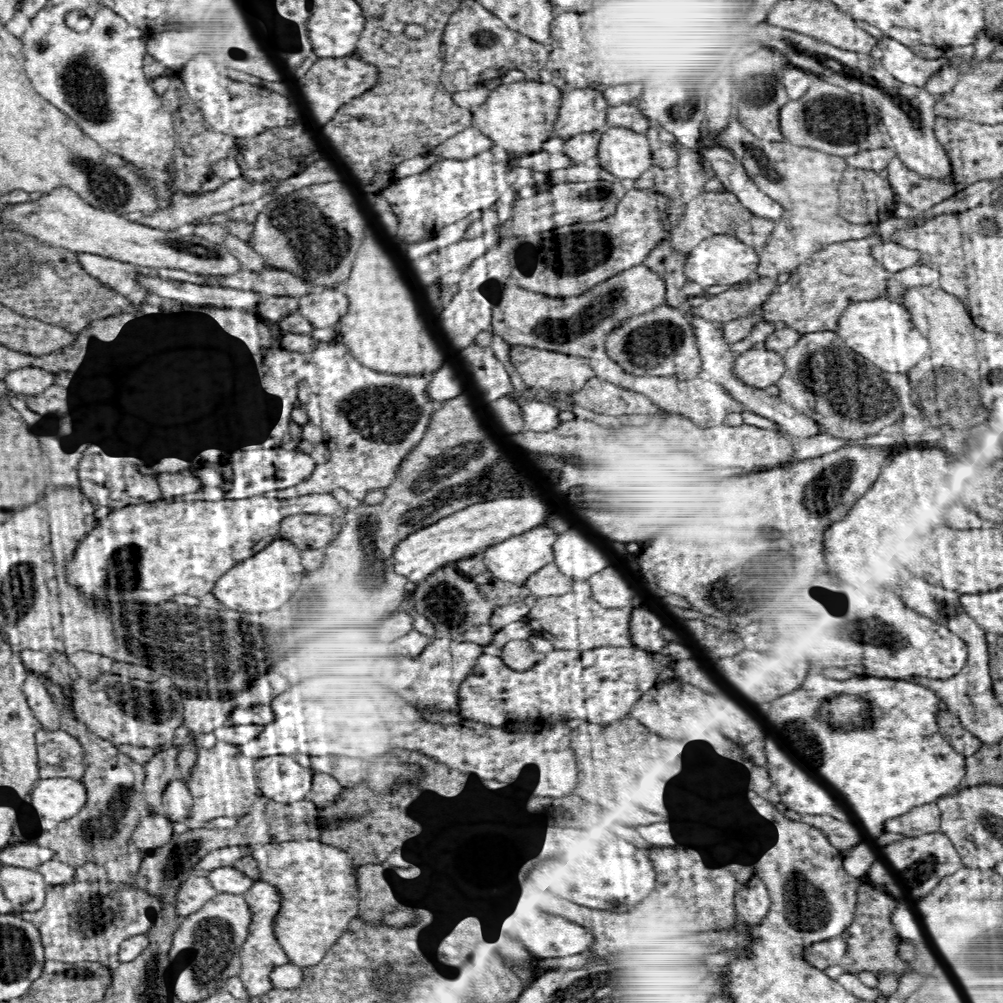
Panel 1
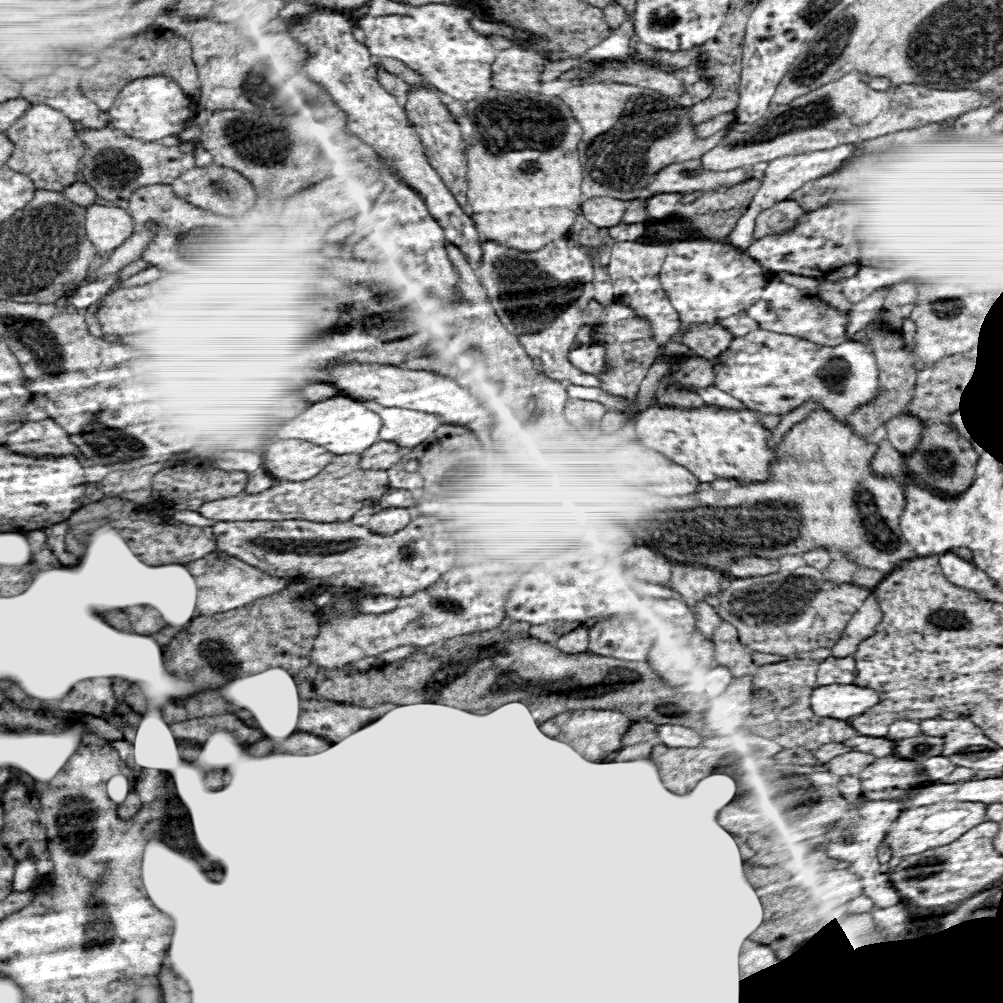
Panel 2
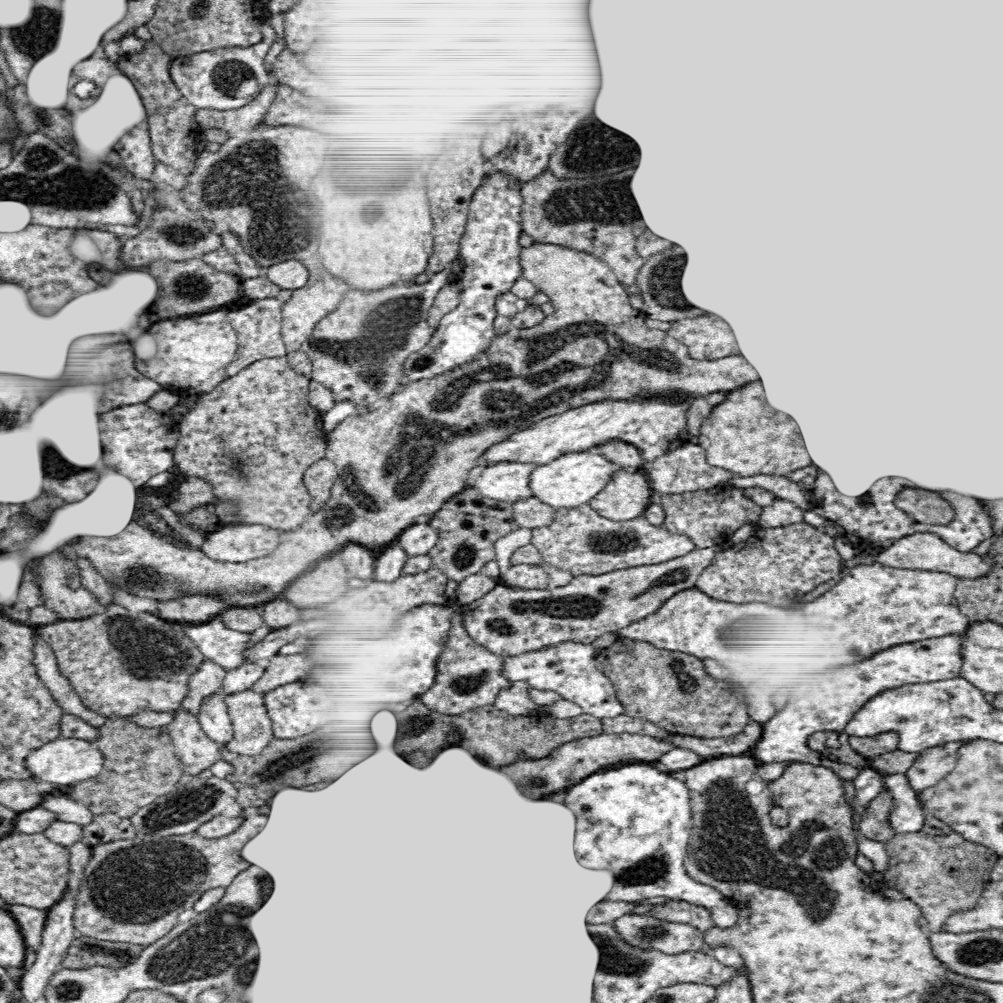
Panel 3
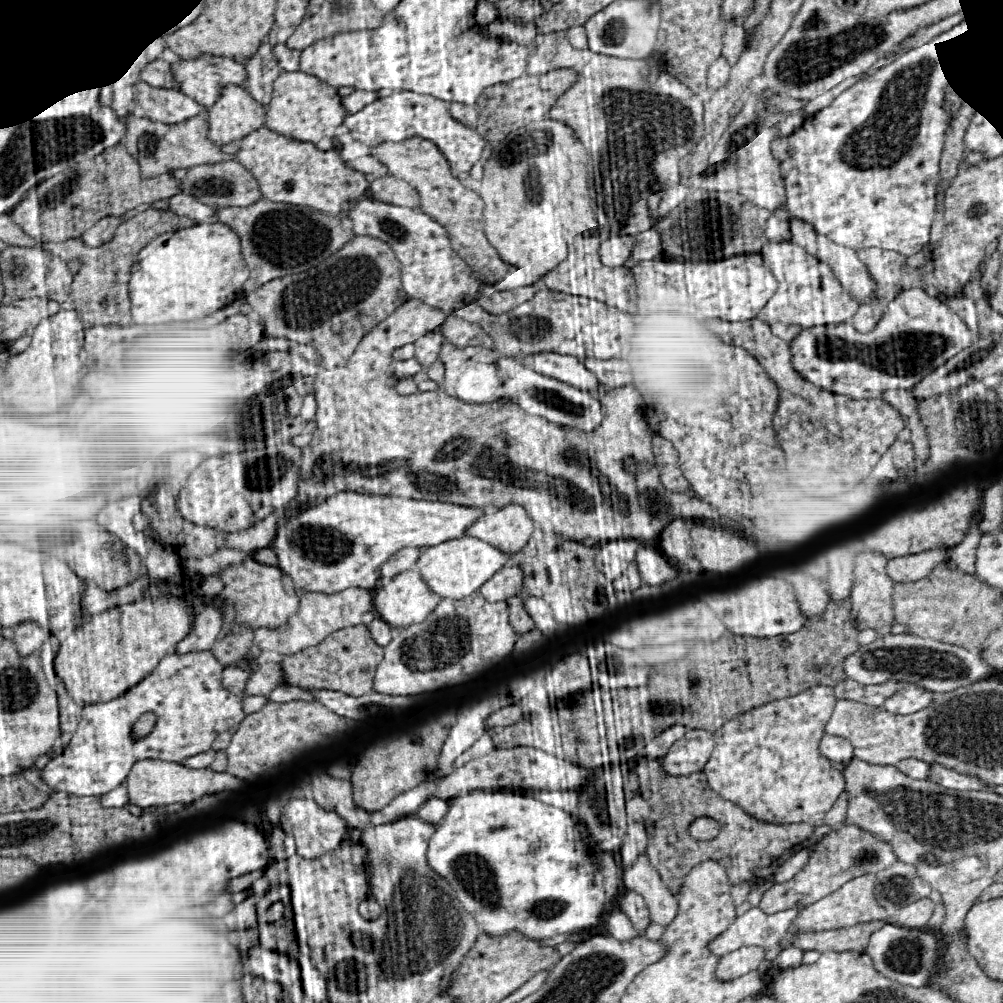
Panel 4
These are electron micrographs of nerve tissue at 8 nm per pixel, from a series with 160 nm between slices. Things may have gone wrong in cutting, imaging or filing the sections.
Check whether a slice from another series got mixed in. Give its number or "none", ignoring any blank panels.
none

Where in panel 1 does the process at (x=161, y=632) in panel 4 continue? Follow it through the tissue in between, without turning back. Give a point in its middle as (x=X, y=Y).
(x=977, y=562)

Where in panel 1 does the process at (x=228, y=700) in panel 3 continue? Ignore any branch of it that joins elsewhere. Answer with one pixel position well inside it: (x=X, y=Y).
(x=222, y=784)

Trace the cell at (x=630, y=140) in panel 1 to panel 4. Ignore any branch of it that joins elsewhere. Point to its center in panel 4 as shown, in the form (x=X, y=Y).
(x=234, y=115)

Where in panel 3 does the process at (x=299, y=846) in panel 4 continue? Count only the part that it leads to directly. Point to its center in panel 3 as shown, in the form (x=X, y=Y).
(x=827, y=701)

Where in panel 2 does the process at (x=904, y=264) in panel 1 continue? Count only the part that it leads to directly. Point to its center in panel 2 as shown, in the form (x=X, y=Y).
(x=6, y=113)

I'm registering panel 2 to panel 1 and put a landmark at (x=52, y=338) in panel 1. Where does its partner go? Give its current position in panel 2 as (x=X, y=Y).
(x=838, y=233)

